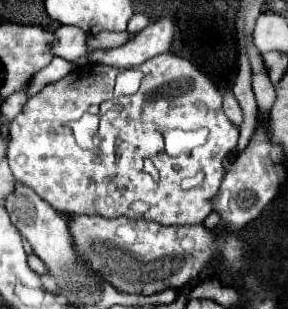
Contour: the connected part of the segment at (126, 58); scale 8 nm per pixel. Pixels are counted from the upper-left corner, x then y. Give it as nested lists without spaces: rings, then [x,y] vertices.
[[[161,16],[147,28],[137,32],[129,42],[113,50],[97,50],[89,56],[91,62],[111,64],[117,68],[135,68],[145,60],[169,52],[173,42],[173,22],[171,16]]]

